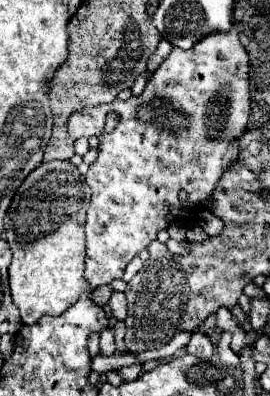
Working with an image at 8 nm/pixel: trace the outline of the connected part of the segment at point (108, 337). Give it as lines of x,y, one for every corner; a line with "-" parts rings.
113,328
102,331
99,340
99,353
101,355
110,356
115,353
116,346
114,340

